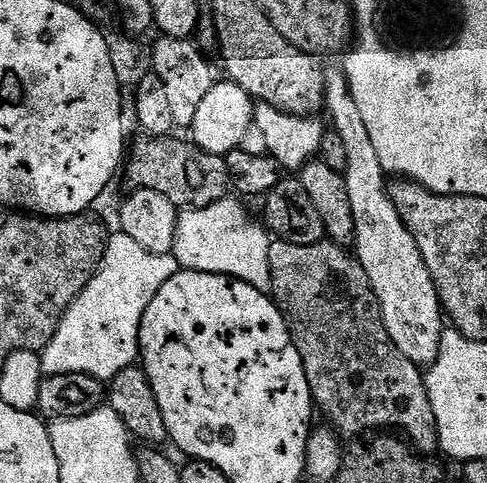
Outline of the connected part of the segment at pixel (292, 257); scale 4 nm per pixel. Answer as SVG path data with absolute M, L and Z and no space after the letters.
M274 239L269 245L269 261L273 279L272 299L285 315L289 332L303 358L314 405L330 420L326 421L333 431L342 438L361 438L382 430L396 430L404 434L418 452L436 453L439 448L437 422L431 410L425 372L411 362L395 342L391 342L367 270L363 270L356 255L348 247L332 242L295 246L286 240Z

